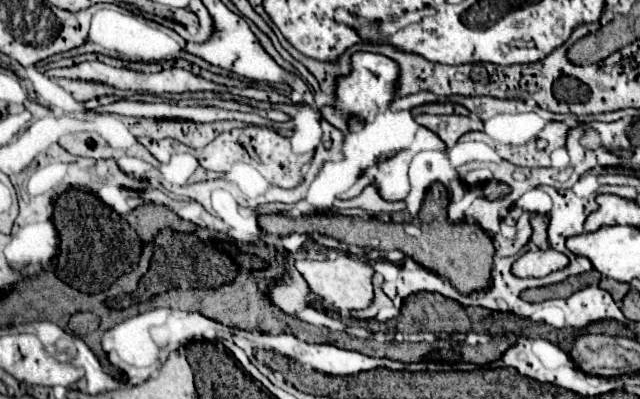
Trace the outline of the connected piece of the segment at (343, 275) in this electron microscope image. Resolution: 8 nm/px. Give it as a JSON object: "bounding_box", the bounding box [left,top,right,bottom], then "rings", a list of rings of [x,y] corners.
{"bounding_box":[296,255,374,311],"rings":[[[338,255],[336,259],[326,261],[296,261],[296,269],[304,275],[314,295],[320,295],[326,305],[330,305],[334,311],[354,311],[354,309],[366,309],[374,301],[374,287],[372,287],[372,275],[374,269],[366,257],[358,255]]]}

